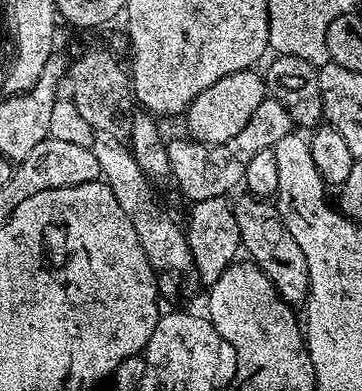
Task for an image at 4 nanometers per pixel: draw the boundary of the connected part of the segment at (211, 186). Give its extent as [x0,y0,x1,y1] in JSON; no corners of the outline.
[167,95,294,203]

